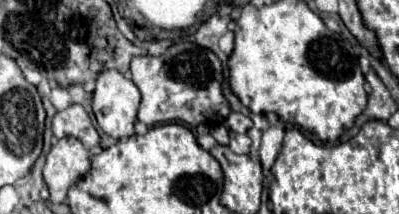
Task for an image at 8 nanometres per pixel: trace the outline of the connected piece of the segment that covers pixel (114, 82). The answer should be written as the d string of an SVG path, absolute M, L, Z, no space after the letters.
M103 70L93 92L93 114L101 130L113 138L133 136L137 108L141 102L139 88L117 70Z

